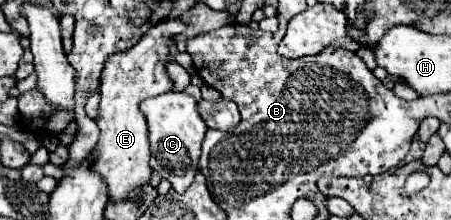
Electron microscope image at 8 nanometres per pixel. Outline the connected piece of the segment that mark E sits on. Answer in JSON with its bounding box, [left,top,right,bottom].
[90,20,184,202]

